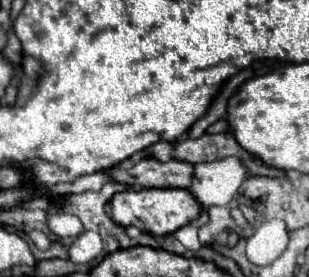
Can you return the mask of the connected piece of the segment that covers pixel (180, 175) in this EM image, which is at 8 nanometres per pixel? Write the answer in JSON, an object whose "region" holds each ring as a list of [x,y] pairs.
{"region":[[[143,158],[131,168],[109,168],[109,174],[115,182],[133,186],[141,184],[145,188],[187,188],[189,176],[193,176],[193,166],[181,160],[159,162],[155,158]]]}

